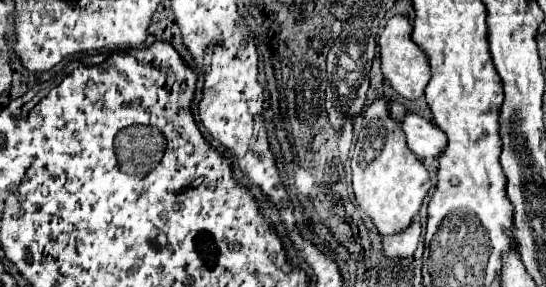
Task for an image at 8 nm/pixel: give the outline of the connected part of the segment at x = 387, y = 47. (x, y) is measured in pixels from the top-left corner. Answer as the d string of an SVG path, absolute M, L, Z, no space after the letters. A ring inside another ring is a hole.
M394 16L386 22L382 34L380 34L380 62L382 62L382 74L390 82L390 86L408 100L416 100L424 94L424 88L430 80L430 68L428 60L422 54L422 50L412 42L412 24L406 16Z

